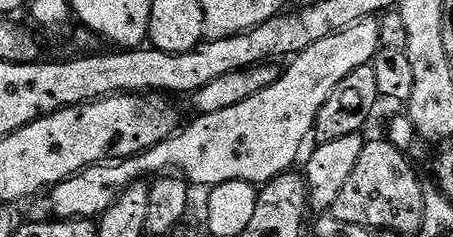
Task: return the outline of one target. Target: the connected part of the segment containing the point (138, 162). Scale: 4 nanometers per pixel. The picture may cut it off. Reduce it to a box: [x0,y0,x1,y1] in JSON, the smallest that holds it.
[51,17,380,220]

